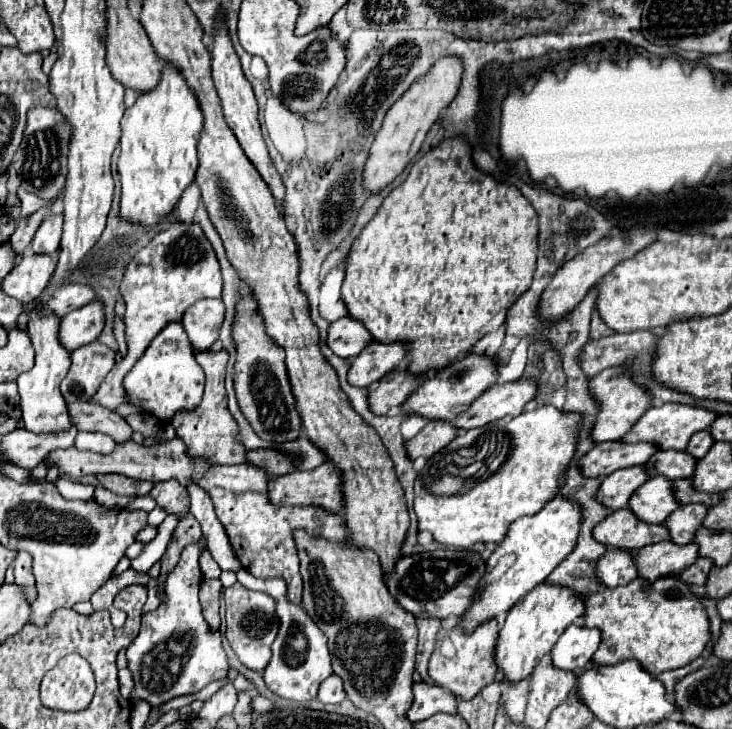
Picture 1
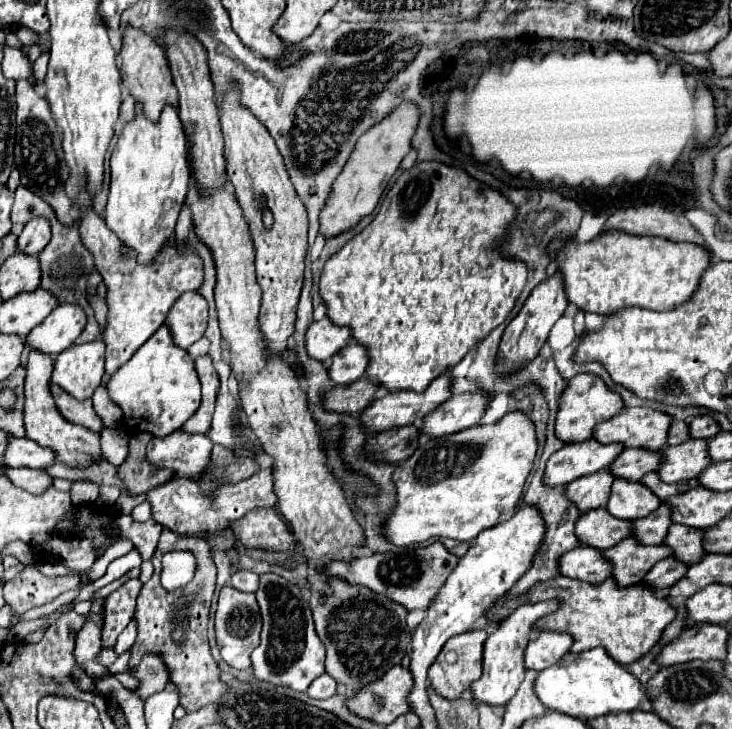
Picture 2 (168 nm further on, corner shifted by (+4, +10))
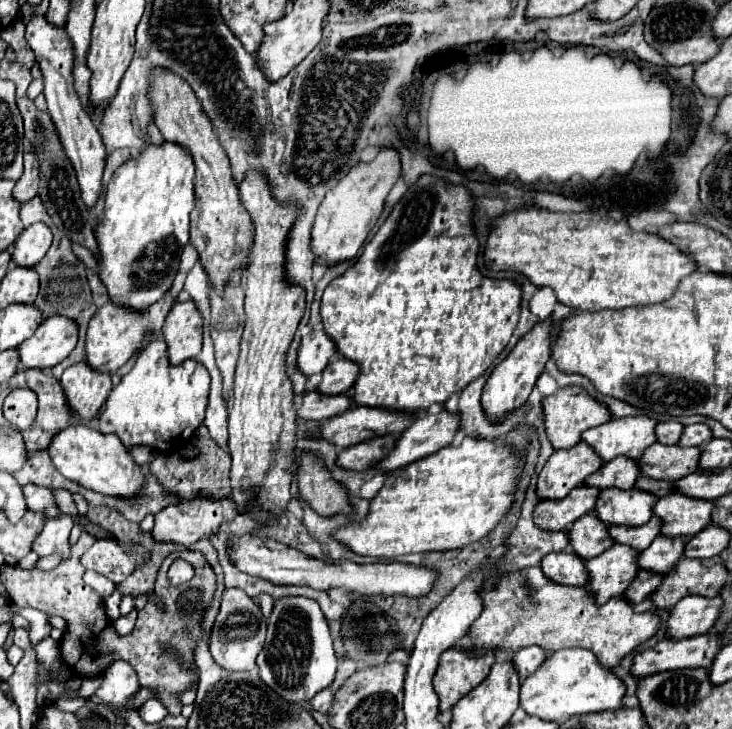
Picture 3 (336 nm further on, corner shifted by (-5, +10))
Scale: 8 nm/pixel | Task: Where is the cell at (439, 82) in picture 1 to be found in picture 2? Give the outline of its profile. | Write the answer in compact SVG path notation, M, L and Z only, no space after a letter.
M401 104L397 112L391 112L385 120L369 128L357 140L353 154L343 166L343 172L335 178L331 194L319 212L319 234L323 238L333 238L355 228L365 216L369 216L375 210L391 176L397 172L403 156L411 150L411 138L417 130L417 124L419 108L413 108L413 104Z

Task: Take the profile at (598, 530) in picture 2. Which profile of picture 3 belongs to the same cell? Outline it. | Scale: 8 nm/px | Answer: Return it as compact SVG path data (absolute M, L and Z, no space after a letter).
M594 514L582 516L578 522L572 524L572 530L570 530L570 544L572 544L574 552L578 556L582 556L584 560L590 560L590 558L602 554L606 548L610 548L614 544L614 540L610 540L610 536L606 536L606 528L608 528L608 524L602 524L602 520L598 520L598 516L594 516Z

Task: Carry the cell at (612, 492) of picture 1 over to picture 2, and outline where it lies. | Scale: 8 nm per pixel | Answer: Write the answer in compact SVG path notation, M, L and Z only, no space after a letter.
M601 470L597 474L577 478L573 480L573 484L567 484L565 496L579 508L579 512L603 508L605 500L609 500L611 482L613 482L613 476L605 476L605 470Z

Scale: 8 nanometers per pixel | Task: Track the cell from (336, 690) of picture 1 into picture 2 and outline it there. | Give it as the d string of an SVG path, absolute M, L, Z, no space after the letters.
M321 674L317 680L313 680L313 684L309 686L307 694L311 698L323 700L323 698L331 698L335 694L335 688L337 688L337 682L329 674Z

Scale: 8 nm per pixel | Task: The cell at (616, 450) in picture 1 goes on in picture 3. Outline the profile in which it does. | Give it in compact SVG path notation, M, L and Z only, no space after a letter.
M582 442L570 450L556 450L538 476L538 496L564 498L572 488L582 486L586 476L594 474L600 464L598 454Z

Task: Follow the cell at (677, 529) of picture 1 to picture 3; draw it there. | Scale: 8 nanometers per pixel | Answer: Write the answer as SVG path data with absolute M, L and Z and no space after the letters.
M652 516L650 522L642 524L642 526L614 526L614 528L610 528L610 536L614 538L614 542L628 544L638 552L646 550L658 534L660 534L658 516Z

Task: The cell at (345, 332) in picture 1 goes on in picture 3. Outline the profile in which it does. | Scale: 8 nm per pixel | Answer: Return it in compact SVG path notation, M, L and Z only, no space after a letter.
M316 328L302 338L302 344L298 348L298 368L306 376L318 374L328 366L336 352L338 348L334 348L334 340L330 340L330 336L326 336L322 328Z

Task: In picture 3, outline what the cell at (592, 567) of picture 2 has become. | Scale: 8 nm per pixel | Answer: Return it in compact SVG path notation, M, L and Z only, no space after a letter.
M552 552L542 560L542 572L566 586L588 586L590 574L586 572L586 562L576 556L576 552Z

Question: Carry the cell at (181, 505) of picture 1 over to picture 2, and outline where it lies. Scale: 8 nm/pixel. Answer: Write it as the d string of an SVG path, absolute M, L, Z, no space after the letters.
M267 468L255 472L251 478L241 480L233 486L221 486L213 490L209 496L205 496L203 490L197 484L193 484L193 480L177 478L169 484L163 484L161 488L153 488L153 492L147 494L147 502L151 504L153 520L159 522L163 528L185 536L195 536L203 532L223 532L231 522L243 518L247 512L255 508L273 508L277 498L273 492L271 468Z

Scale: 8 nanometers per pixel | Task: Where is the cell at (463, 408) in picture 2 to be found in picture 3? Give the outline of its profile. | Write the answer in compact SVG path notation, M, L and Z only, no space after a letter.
M446 408L436 414L426 412L426 416L418 416L418 420L414 420L414 424L410 424L410 428L400 434L396 448L390 452L390 456L378 462L378 468L394 472L418 458L430 456L432 452L438 452L440 448L450 444L456 432L458 412L448 412Z

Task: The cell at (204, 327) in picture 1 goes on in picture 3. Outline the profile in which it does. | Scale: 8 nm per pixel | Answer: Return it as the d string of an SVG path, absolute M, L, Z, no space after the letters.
M194 300L176 302L166 316L162 336L168 344L170 364L180 364L188 358L196 358L202 348L204 318L198 314Z

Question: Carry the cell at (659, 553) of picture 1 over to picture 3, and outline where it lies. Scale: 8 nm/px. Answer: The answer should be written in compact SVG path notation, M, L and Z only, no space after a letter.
M614 544L600 556L586 560L586 568L590 572L590 590L594 592L598 604L604 604L614 596L622 596L624 590L634 582L634 576L640 572L638 554L640 552L634 552L634 548L626 548L624 544Z

